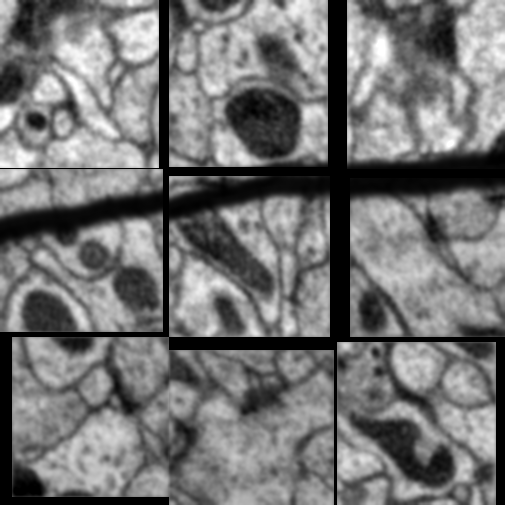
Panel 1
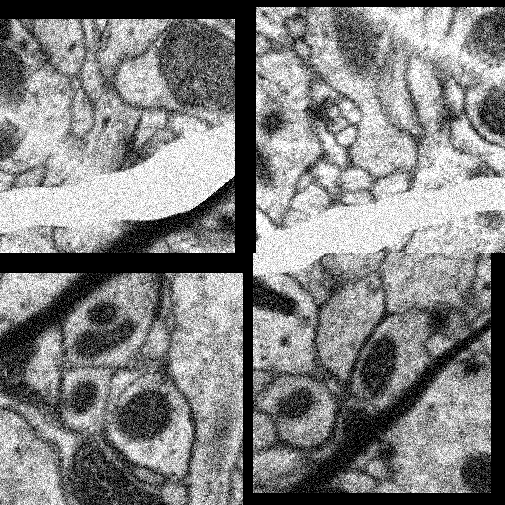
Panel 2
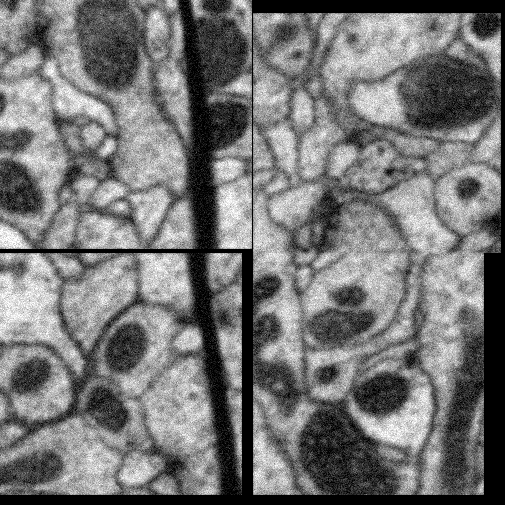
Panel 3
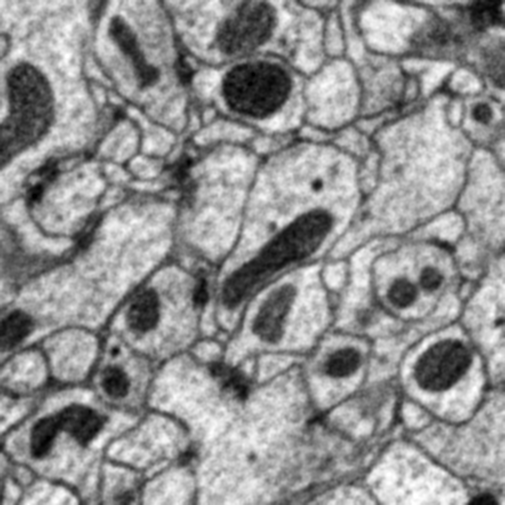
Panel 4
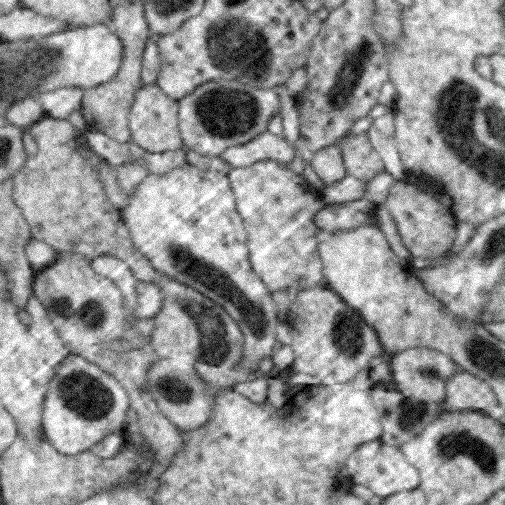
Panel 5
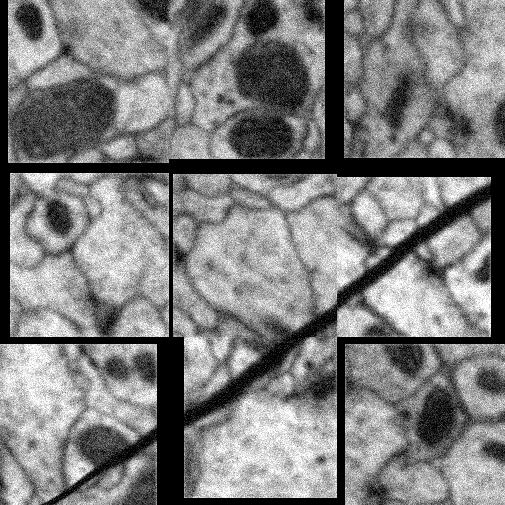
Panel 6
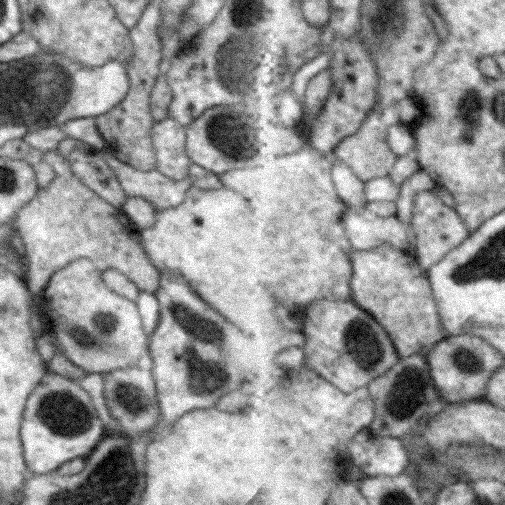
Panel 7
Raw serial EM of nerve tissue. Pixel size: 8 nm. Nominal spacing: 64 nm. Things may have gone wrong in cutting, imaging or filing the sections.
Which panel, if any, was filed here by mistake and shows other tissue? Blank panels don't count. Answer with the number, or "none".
none

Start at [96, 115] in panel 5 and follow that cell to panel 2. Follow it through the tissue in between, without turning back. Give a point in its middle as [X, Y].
[111, 135]

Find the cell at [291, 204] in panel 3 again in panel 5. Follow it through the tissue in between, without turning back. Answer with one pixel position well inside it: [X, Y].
[161, 163]

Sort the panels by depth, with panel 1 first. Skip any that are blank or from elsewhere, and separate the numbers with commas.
1, 4, 5, 6, 7, 2, 3

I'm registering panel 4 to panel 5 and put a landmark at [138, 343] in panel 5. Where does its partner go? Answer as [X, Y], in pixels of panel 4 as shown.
[348, 320]

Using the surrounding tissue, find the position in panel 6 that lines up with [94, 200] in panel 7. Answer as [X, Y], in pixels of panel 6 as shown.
[145, 229]

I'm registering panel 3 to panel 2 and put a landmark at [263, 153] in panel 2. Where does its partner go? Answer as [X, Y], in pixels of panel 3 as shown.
[20, 172]

